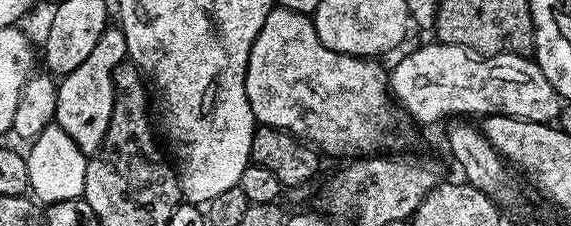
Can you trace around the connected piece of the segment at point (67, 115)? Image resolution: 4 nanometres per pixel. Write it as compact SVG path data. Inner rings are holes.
M109 26L98 38L94 50L90 50L86 62L56 85L55 123L78 144L88 158L96 155L108 133L110 114L114 110L114 86L112 75L119 64L125 63L128 54L126 38L118 26Z

